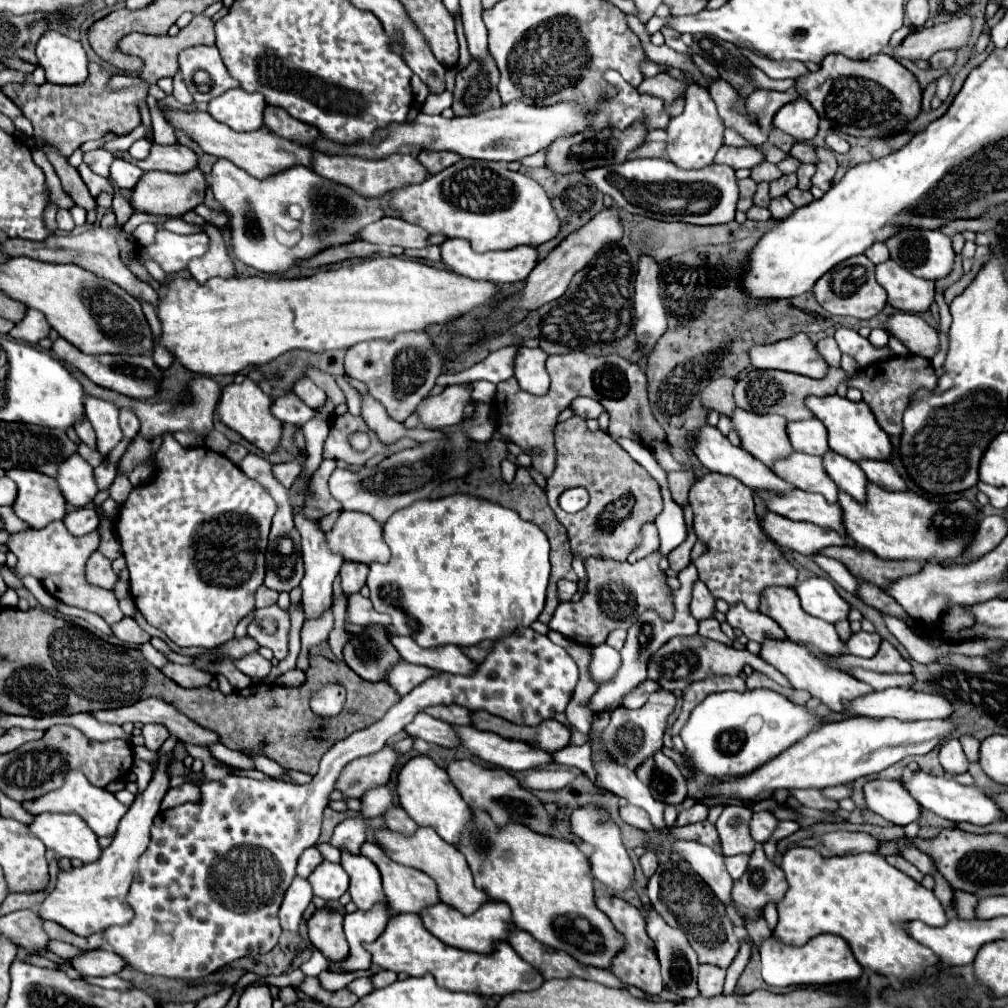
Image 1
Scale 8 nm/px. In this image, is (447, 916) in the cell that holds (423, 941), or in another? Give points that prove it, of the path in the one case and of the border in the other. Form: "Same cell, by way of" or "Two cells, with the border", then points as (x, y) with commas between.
Two cells, with the border (419, 913), (424, 928), (427, 928), (445, 945), (453, 946), (457, 949), (489, 954), (494, 952), (494, 944), (498, 944), (499, 941), (507, 941)

